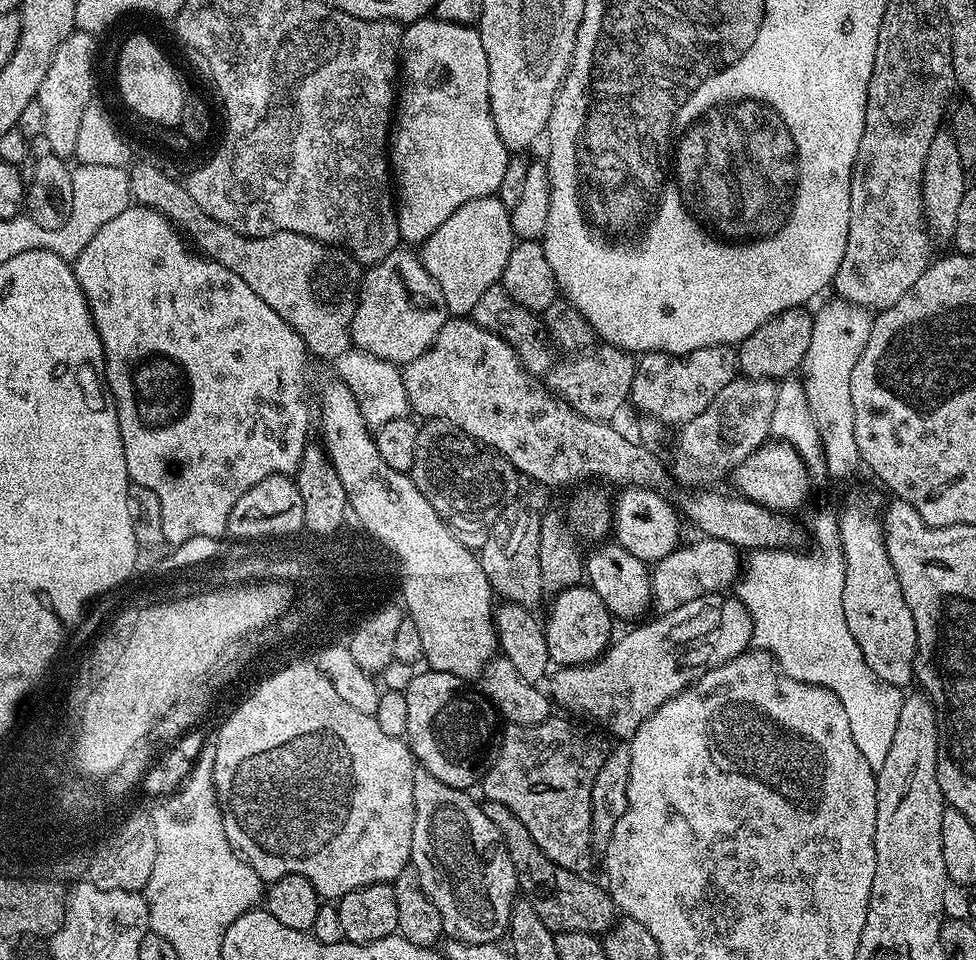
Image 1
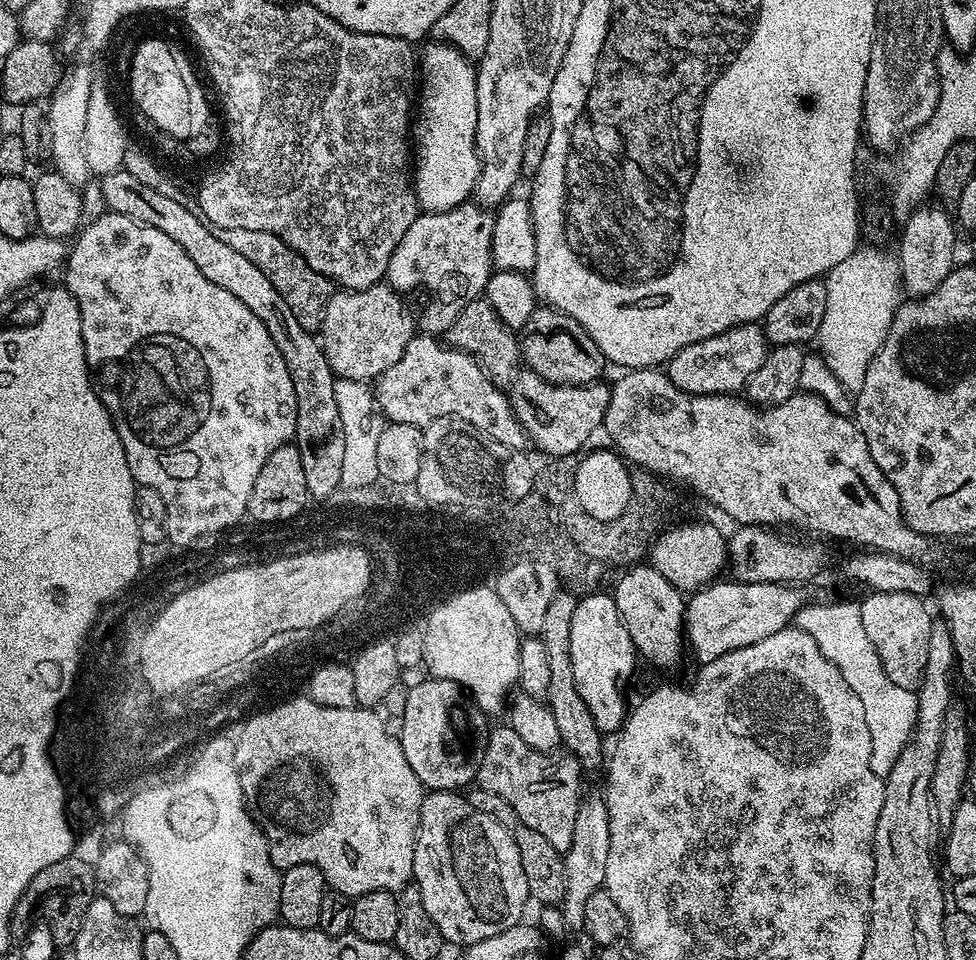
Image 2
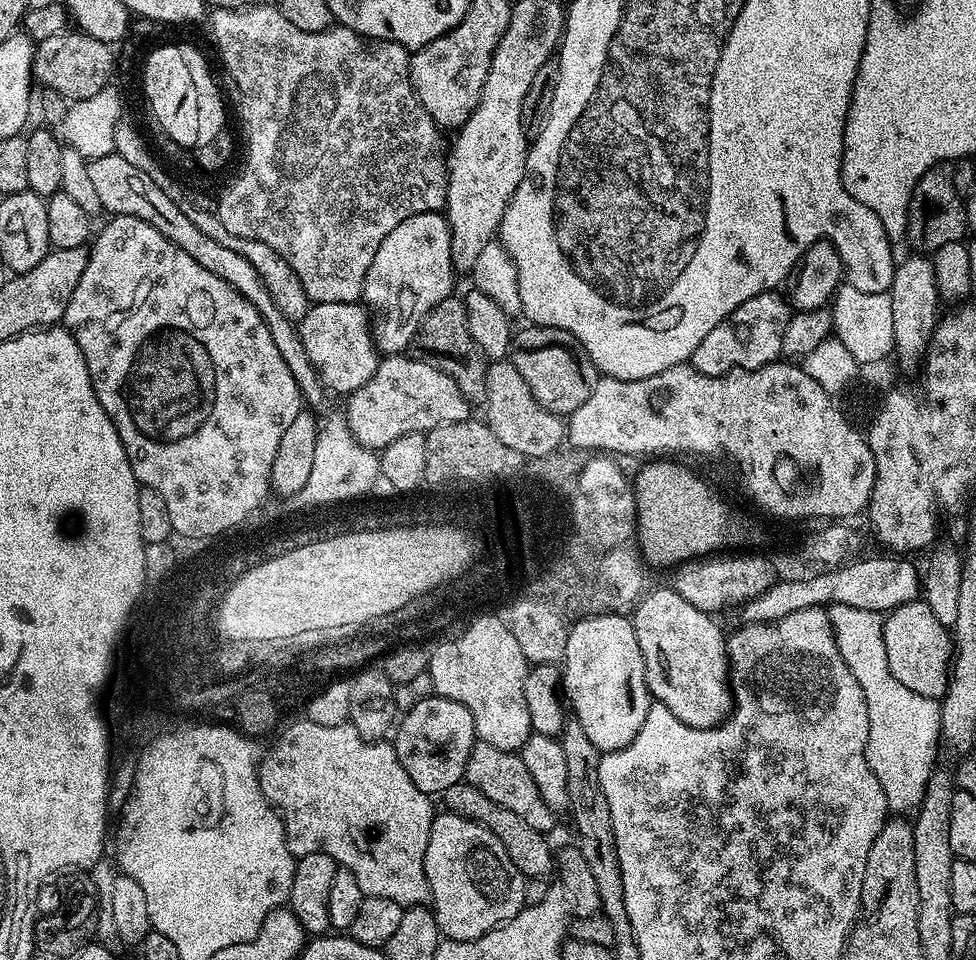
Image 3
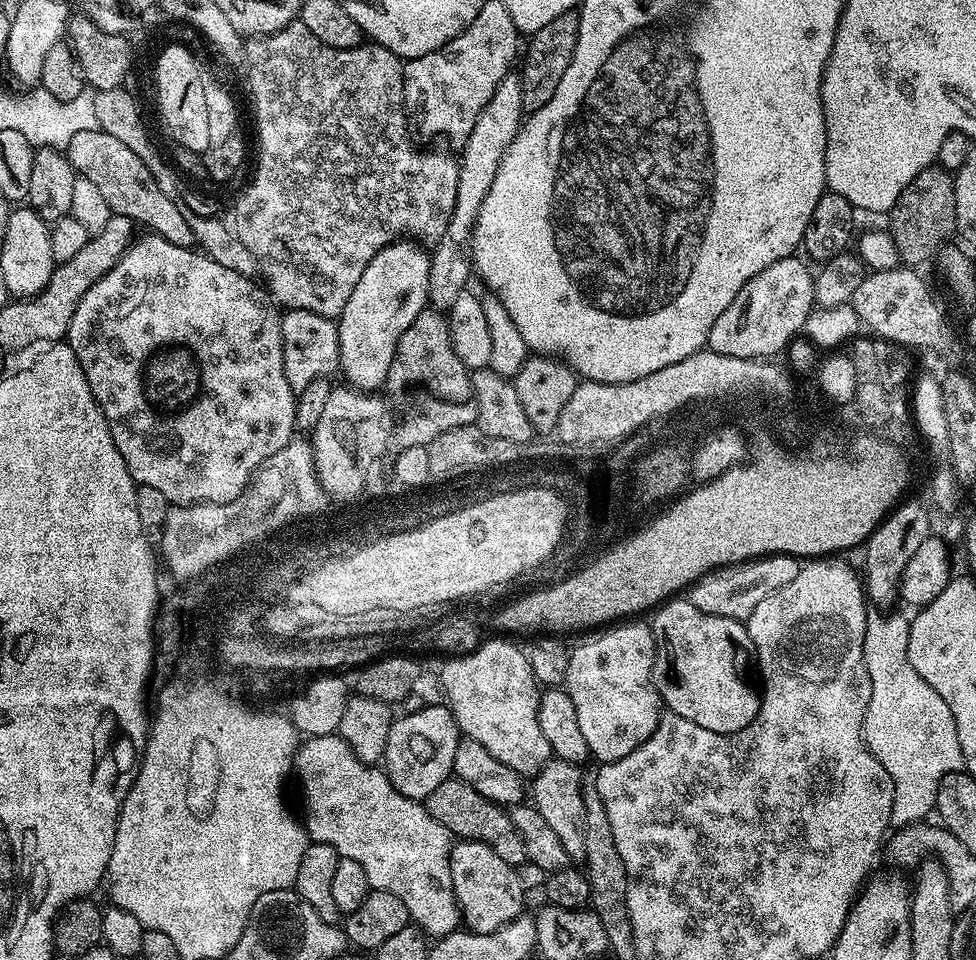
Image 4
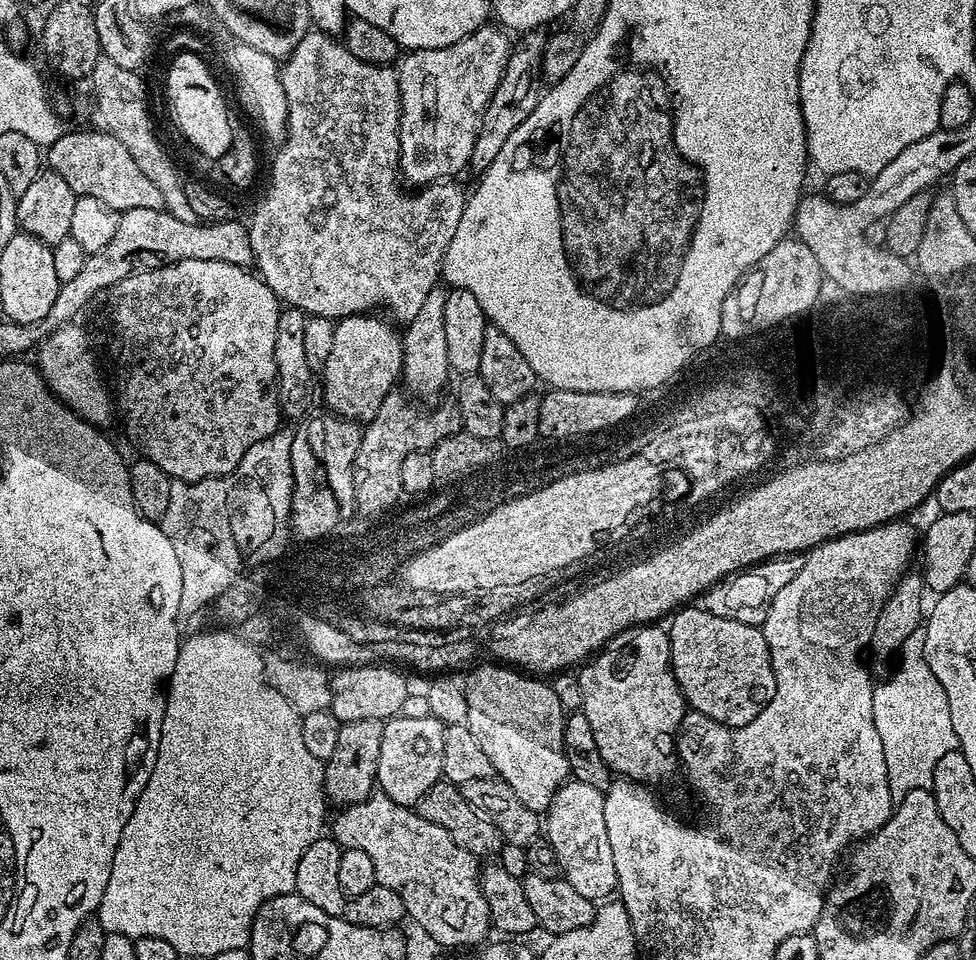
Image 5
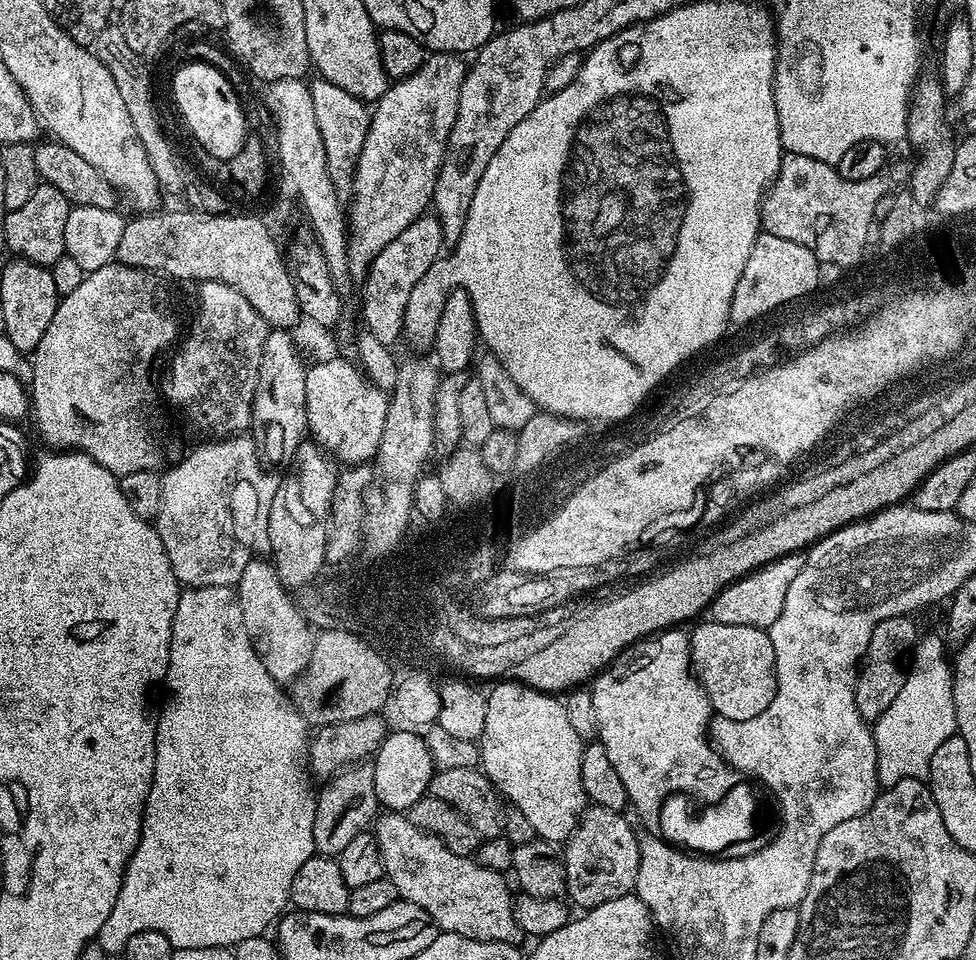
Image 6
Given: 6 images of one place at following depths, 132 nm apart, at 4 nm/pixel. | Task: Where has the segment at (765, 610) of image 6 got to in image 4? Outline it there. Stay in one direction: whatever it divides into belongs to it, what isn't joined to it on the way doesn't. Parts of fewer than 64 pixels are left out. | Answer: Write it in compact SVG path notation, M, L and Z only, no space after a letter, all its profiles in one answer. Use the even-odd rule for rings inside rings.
M773 554L754 560L745 560L742 564L728 564L725 568L716 568L713 572L697 580L687 589L686 599L702 614L714 614L718 618L734 618L747 622L750 614L758 607L762 598L770 598L774 590L786 586L786 582L794 582L798 578L802 564L795 556Z

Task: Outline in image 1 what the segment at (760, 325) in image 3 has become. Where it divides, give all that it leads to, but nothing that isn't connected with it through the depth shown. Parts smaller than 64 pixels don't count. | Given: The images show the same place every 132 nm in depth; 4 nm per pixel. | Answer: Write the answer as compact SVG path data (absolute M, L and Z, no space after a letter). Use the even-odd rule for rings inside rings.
M719 344L702 350L688 352L685 356L675 356L669 352L645 352L636 361L636 373L632 379L631 407L661 420L664 424L684 425L696 418L706 406L723 390L727 383L738 376L738 352L735 347Z

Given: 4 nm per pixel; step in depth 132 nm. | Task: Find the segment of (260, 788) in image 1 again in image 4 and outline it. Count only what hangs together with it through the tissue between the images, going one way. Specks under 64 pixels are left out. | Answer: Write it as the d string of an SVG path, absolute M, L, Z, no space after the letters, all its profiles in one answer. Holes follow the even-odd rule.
M339 734L307 737L296 750L294 772L297 777L300 775L300 788L304 791L304 816L302 812L302 823L309 837L311 837L315 843L334 846L334 850L341 858L349 860L350 862L358 862L358 866L362 866L362 870L366 870L369 889L377 892L395 894L406 906L409 921L429 937L439 938L449 936L452 932L457 931L457 929L461 927L462 917L460 915L460 908L456 904L456 895L452 893L452 879L450 878L450 858L452 857L454 837L451 832L446 830L446 826L442 826L438 822L434 822L434 818L430 818L430 814L424 809L424 805L421 801L411 800L402 794L398 794L398 790L394 790L394 786L388 781L387 772L381 770L379 767L364 764L352 753L348 743L346 743Z

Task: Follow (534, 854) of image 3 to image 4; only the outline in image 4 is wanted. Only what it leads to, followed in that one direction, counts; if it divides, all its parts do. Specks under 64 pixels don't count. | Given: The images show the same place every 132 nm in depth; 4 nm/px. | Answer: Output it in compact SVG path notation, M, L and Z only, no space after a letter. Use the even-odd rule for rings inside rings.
M449 778L444 780L442 786L438 786L438 790L434 790L434 794L426 797L422 803L430 818L446 826L446 830L451 832L453 837L482 842L490 846L498 854L498 858L502 858L502 862L507 864L515 866L524 863L526 859L524 843L518 830L514 830L511 815L501 805L482 798L482 794L474 790L474 786L466 786L466 782Z

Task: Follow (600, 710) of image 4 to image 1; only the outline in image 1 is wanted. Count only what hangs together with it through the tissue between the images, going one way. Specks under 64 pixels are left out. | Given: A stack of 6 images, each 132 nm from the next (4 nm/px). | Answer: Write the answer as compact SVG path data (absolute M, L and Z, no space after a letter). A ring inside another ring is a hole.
M577 586L555 593L551 597L548 617L542 623L546 634L546 646L550 650L550 661L556 666L590 664L603 654L614 639L612 624L614 617L590 587Z

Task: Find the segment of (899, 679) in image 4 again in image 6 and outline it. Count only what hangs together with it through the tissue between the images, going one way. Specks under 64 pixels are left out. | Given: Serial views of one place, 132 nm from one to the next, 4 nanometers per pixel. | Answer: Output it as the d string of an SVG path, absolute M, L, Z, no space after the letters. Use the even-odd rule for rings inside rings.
M943 635L924 636L917 639L910 652L910 667L907 669L902 690L898 690L894 702L886 706L886 710L874 722L876 738L876 769L880 779L881 789L894 786L894 782L903 780L924 780L930 770L930 758L946 738L957 735L956 707L954 706L954 690L952 689L953 665L944 657L946 640Z

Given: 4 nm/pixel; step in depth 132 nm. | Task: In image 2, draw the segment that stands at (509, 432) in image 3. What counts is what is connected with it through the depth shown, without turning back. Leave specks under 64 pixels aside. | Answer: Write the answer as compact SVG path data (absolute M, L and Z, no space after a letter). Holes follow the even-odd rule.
M522 370L514 378L506 395L512 413L524 428L524 435L532 440L548 456L562 457L579 453L579 448L597 431L603 429L606 418L606 406L610 406L611 387L604 382L583 384L582 386L566 386L551 384L538 374Z

